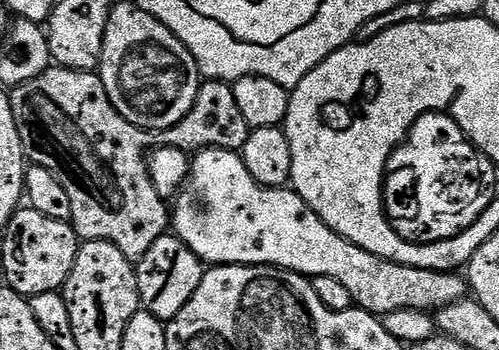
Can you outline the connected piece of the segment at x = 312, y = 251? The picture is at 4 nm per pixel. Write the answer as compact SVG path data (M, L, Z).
M201 149L191 158L190 164L186 170L186 176L183 185L180 186L175 194L176 202L170 205L170 225L174 230L175 236L179 237L184 244L190 247L190 251L194 251L194 255L200 258L201 262L207 263L209 266L217 265L272 265L275 269L286 269L289 273L300 273L306 278L313 277L329 277L330 279L338 279L338 283L342 283L342 287L346 287L346 291L350 291L353 302L359 308L365 309L368 313L383 315L393 313L396 309L423 309L425 311L435 311L453 305L455 301L465 300L466 297L466 281L463 276L456 273L435 273L429 269L415 269L409 265L395 265L393 261L383 261L378 255L370 255L370 251L362 251L362 247L358 247L354 243L350 243L346 239L342 239L330 227L326 227L326 223L322 223L319 215L313 211L307 203L296 194L296 190L291 187L283 189L266 189L255 181L250 175L250 171L246 171L246 163L243 156L239 152L230 149Z

